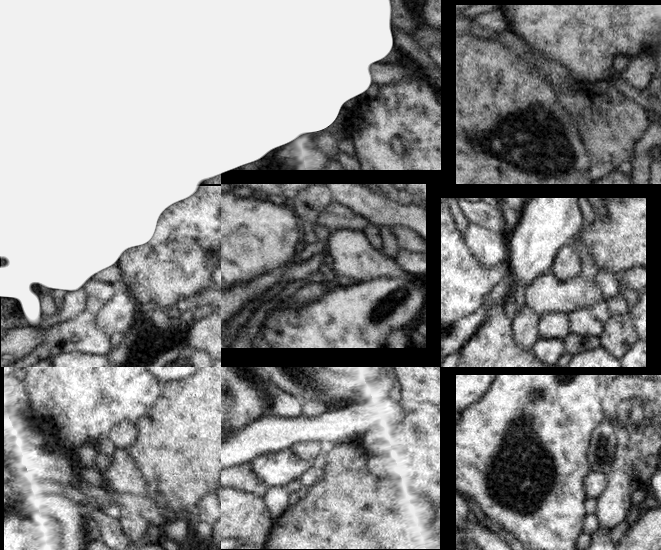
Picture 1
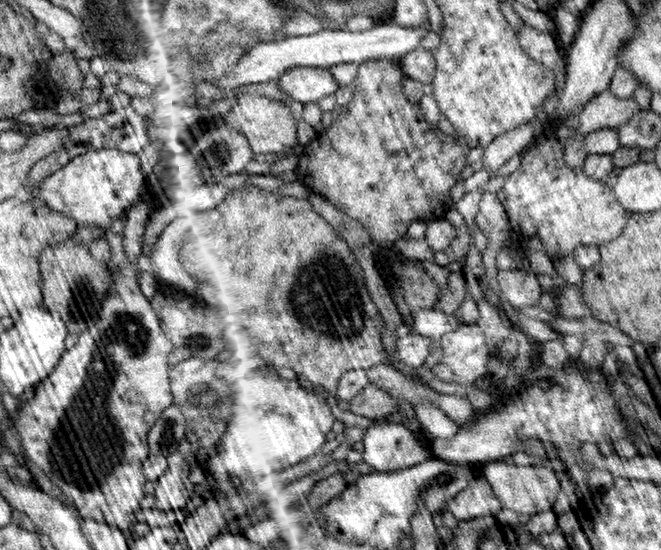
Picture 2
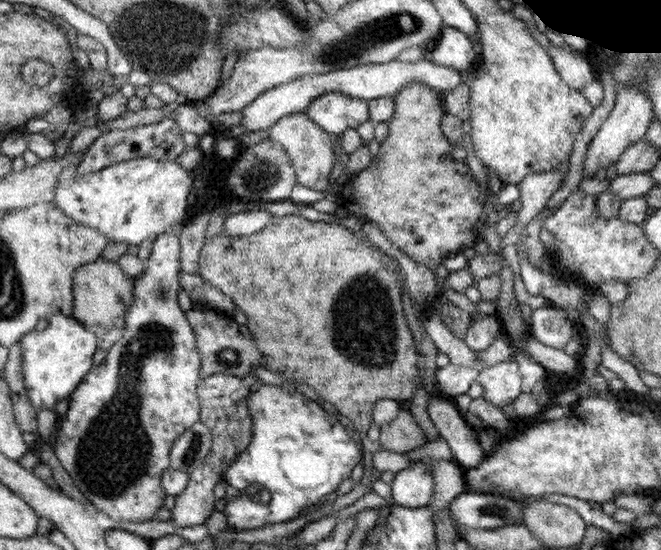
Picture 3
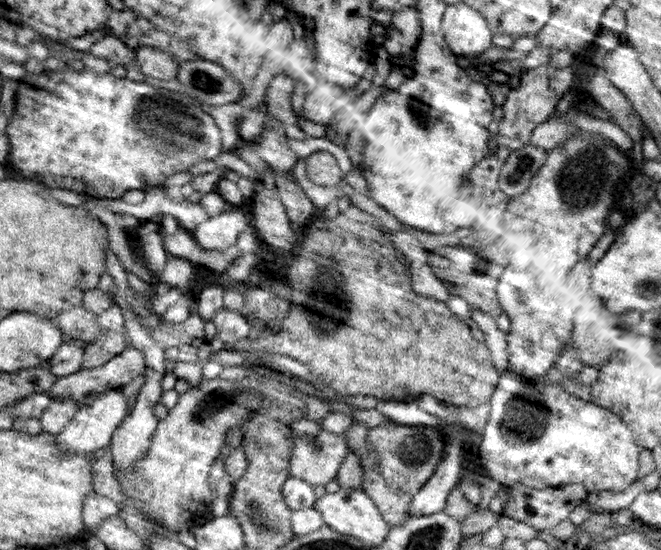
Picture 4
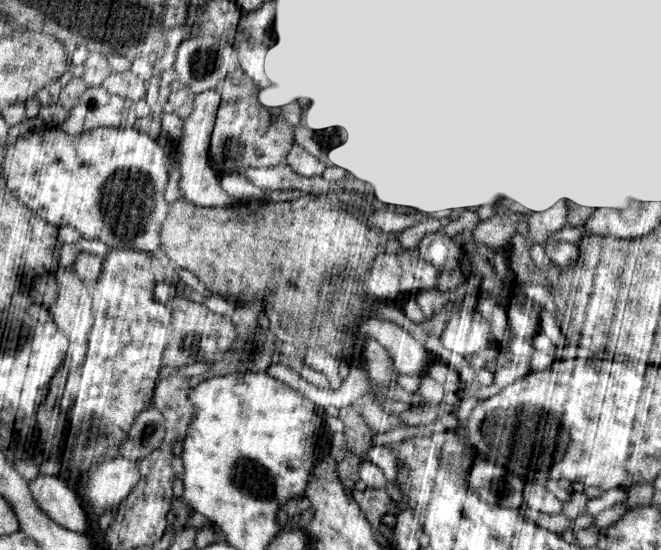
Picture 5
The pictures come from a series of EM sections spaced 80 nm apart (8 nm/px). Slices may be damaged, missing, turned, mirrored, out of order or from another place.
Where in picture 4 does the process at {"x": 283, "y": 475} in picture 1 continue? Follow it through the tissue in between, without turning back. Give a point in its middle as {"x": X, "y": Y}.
{"x": 351, "y": 512}

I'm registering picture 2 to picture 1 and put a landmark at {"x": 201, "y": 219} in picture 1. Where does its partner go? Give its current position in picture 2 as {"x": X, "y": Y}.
{"x": 240, "y": 10}

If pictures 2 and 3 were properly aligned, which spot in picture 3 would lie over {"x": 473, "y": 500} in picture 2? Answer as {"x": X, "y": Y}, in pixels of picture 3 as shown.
{"x": 501, "y": 534}

